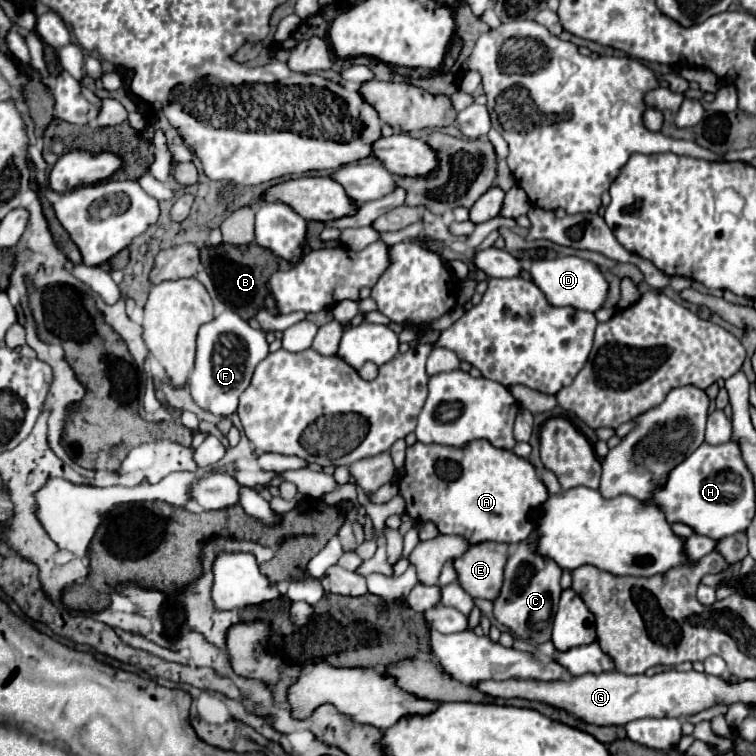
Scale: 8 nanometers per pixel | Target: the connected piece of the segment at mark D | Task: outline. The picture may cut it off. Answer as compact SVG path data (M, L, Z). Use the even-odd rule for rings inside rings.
M558 257L558 259L538 259L530 267L532 281L544 291L550 305L574 307L582 311L598 311L608 297L608 281L598 269L598 265L584 261L580 257Z

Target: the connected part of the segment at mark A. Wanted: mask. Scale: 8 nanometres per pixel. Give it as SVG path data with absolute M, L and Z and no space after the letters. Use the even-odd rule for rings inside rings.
M472 441L464 449L446 445L414 443L406 449L406 471L400 479L400 495L406 501L406 513L416 521L432 521L444 535L462 535L470 543L504 541L520 543L536 531L536 519L530 515L540 509L550 493L536 475L534 465L528 459L514 455L508 449L498 449L490 441Z

